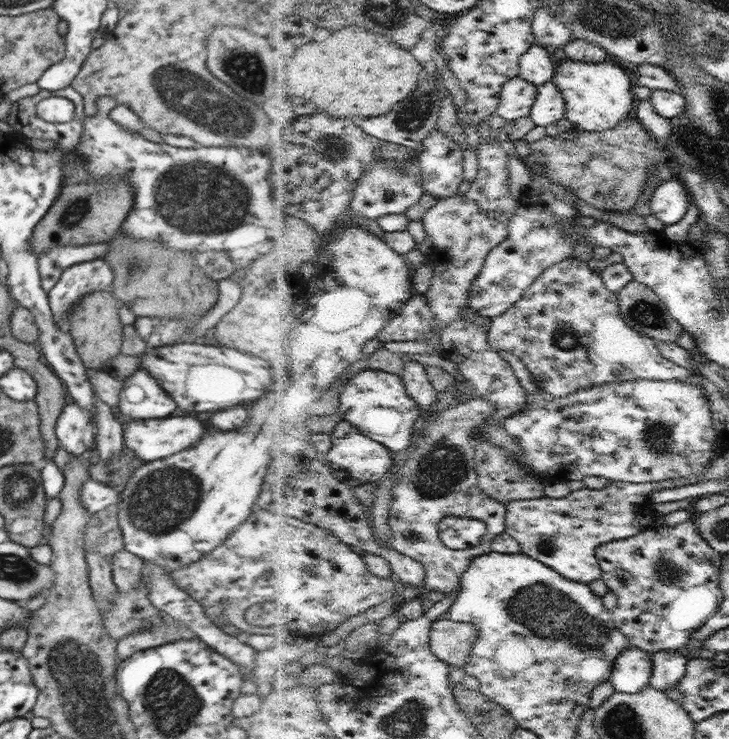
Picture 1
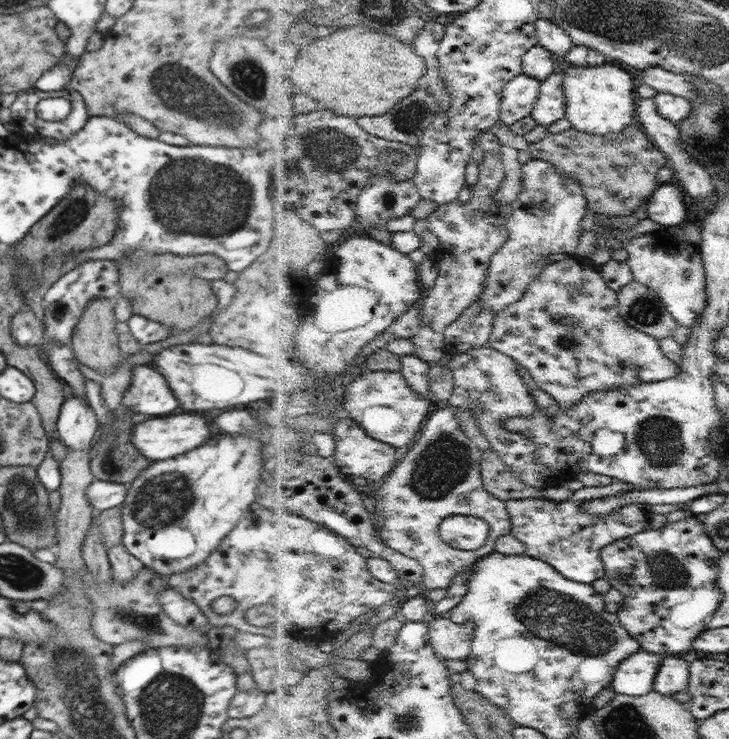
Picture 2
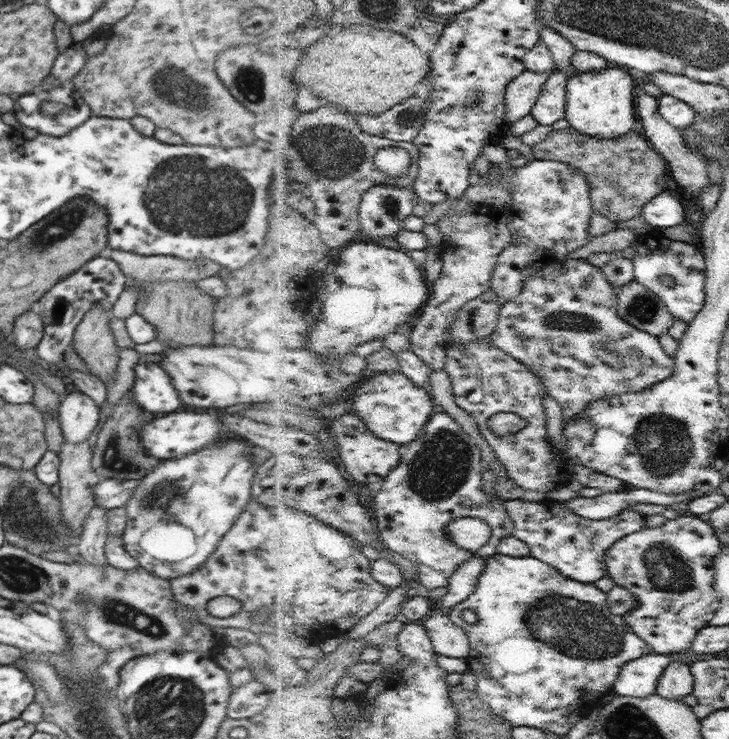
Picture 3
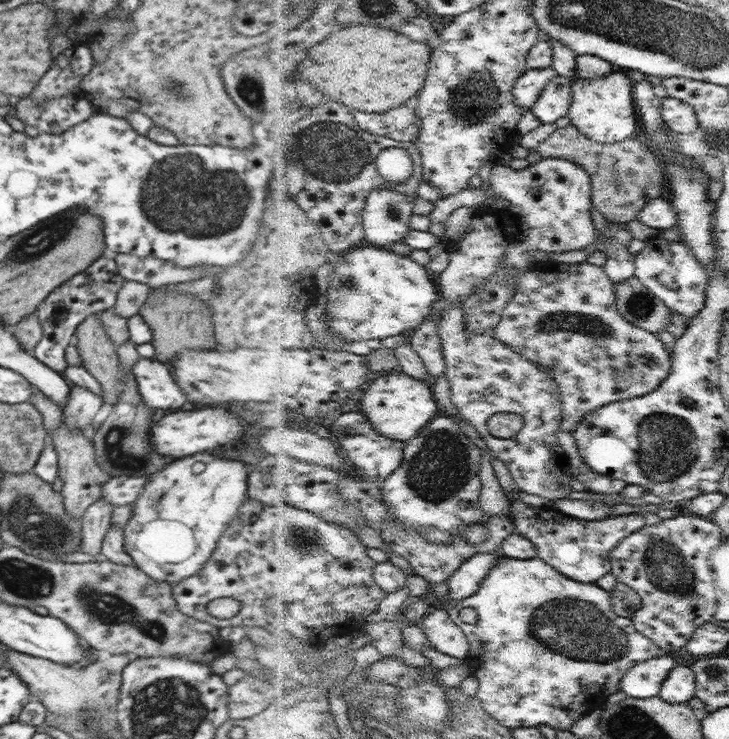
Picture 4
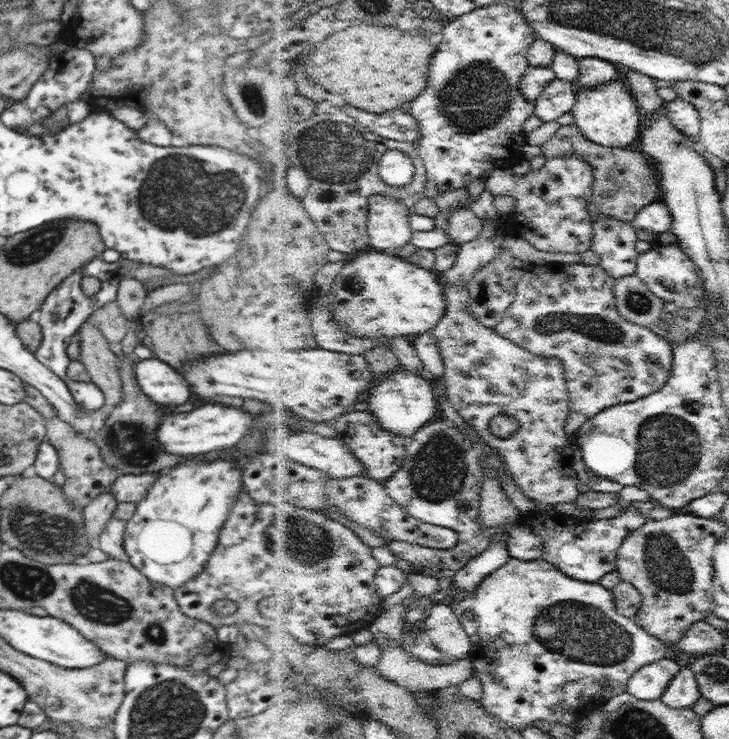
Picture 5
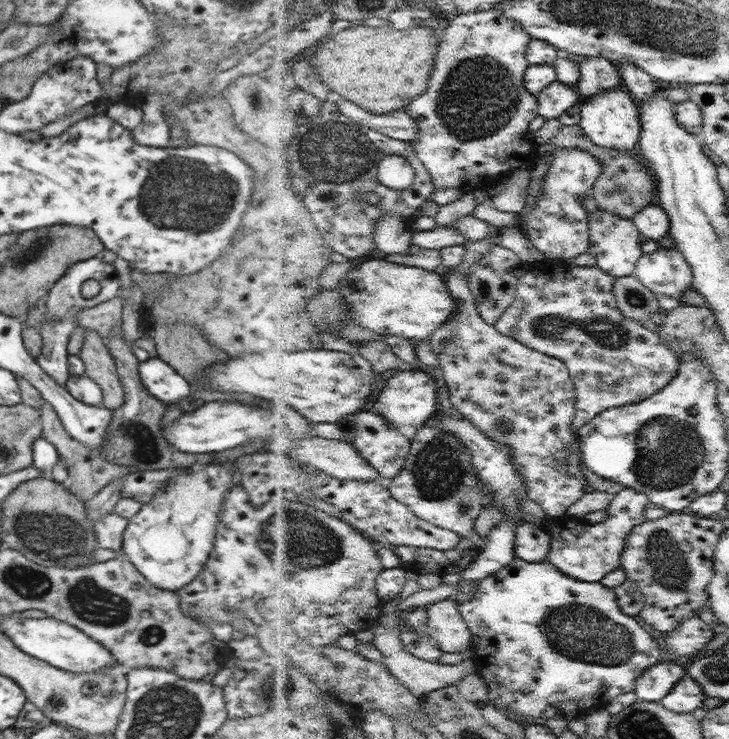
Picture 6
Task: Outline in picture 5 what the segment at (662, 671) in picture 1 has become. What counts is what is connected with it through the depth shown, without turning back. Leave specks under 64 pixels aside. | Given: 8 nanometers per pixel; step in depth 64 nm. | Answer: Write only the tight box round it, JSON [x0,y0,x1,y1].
[662,667,702,708]

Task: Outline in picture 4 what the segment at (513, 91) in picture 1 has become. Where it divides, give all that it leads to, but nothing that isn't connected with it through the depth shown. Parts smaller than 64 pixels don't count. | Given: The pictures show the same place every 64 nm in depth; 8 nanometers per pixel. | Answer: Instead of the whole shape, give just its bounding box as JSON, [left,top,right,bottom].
[514,67,559,110]

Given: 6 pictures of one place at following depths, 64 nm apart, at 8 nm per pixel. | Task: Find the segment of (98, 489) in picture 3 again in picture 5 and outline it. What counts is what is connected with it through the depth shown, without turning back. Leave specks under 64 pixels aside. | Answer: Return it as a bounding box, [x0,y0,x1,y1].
[109,470,167,502]

